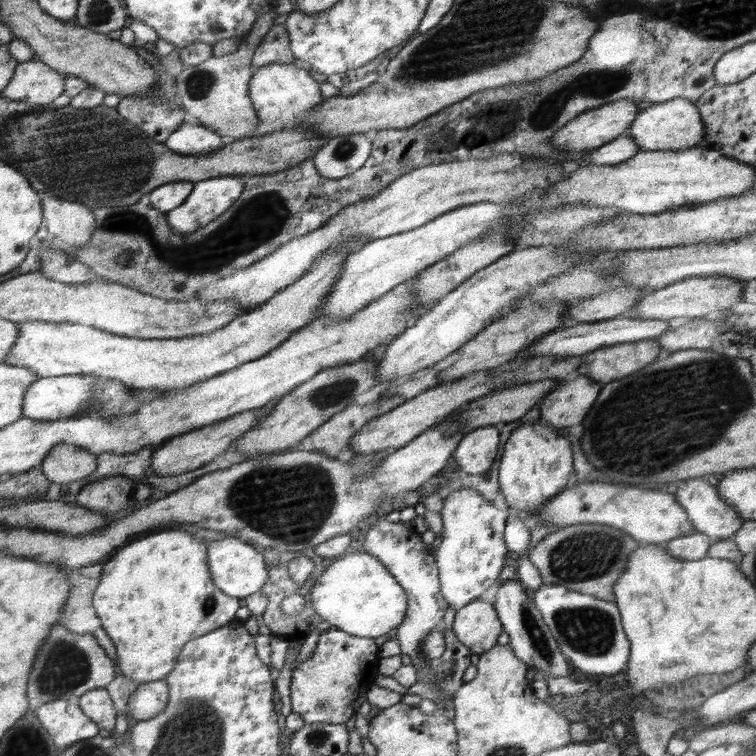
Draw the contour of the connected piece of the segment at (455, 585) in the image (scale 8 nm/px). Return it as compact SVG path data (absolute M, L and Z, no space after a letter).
M460 489L443 499L443 529L437 541L440 548L435 556L438 572L441 572L442 596L453 609L458 610L472 603L500 576L508 554L504 526L511 513L510 508L496 508L476 489Z

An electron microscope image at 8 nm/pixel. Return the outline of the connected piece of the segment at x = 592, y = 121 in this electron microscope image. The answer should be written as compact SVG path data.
M617 100L615 103L605 104L604 107L586 111L577 118L570 120L565 126L555 132L552 136L552 143L562 150L572 151L591 151L592 149L605 146L619 136L625 134L626 130L635 122L635 118L639 114L639 109L642 109L640 103L630 100Z

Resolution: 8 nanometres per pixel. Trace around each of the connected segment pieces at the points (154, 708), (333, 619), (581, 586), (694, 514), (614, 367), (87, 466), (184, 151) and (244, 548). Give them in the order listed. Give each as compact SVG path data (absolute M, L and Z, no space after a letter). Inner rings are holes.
M165 679L150 681L132 695L128 711L138 721L150 720L166 708L169 688Z
M358 550L338 558L313 586L312 606L332 628L362 638L385 638L388 632L403 623L409 599L394 575L375 556Z
M596 523L572 524L541 541L530 551L528 558L538 568L544 584L566 585L567 589L614 602L614 583L624 572L629 554L642 546L623 530Z
M706 477L688 479L674 493L694 528L709 536L710 545L736 534L744 522L735 508L721 499L720 492Z
M655 340L601 347L583 355L576 375L608 384L649 366L660 358L661 354L661 345Z
M62 443L53 448L41 467L51 481L68 486L94 474L98 465L97 453L77 444Z
M189 120L182 123L163 143L180 155L206 156L222 148L226 141L216 131Z
M232 537L226 538L222 542L212 540L208 546L211 576L217 587L228 596L238 599L246 598L250 594L261 590L269 580L270 572L268 565L265 563L265 558L262 558L258 549L254 550L252 545L245 541Z

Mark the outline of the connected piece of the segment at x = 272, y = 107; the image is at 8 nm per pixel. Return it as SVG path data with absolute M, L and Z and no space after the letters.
M272 63L254 69L249 92L258 118L262 122L271 123L278 130L297 126L303 120L301 116L313 110L322 100L320 84L308 74L307 70L298 68L294 64Z

